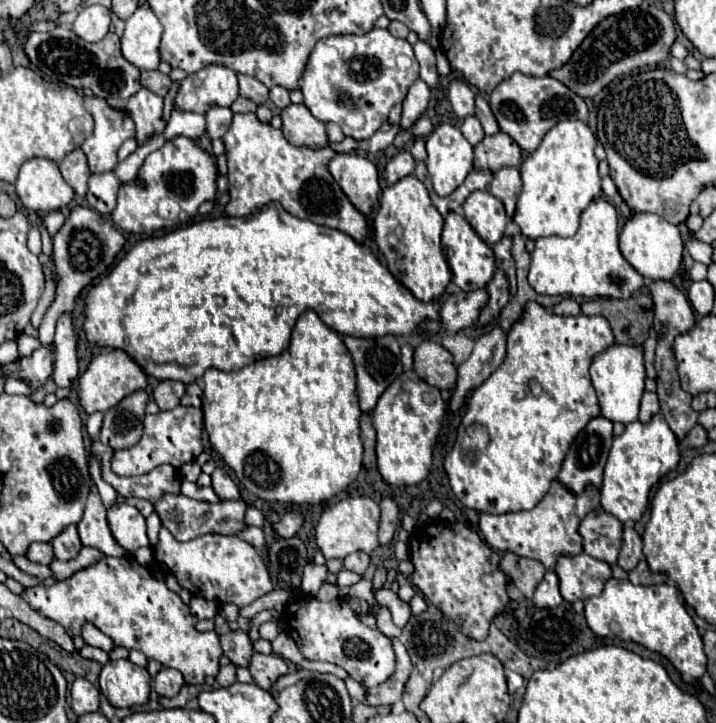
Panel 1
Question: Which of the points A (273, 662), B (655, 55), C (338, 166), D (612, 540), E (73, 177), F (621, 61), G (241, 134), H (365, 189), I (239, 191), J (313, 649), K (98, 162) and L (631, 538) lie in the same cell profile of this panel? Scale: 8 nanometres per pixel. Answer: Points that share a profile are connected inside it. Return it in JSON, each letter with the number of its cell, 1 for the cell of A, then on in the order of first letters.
{"A":1,"B":2,"C":3,"D":4,"E":5,"F":2,"G":6,"H":3,"I":6,"J":7,"K":8,"L":9}

